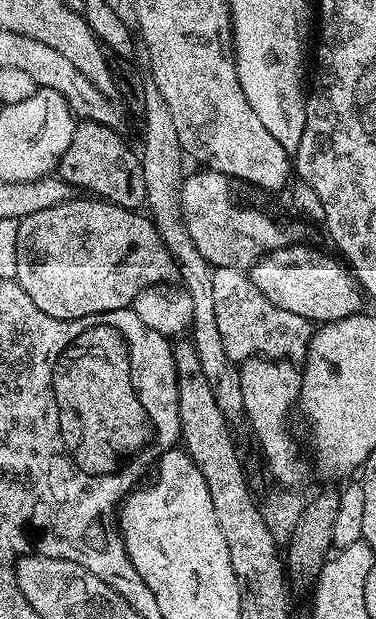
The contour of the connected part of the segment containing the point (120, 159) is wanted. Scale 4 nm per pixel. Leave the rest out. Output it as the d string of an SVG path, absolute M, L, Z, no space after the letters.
M81 121L71 135L71 144L59 159L56 176L80 189L90 189L90 194L124 209L140 210L145 205L145 180L143 167L136 148L132 149L121 138L118 130L103 123Z

